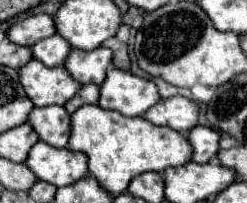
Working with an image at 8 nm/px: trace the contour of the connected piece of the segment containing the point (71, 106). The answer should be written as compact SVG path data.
M86 84L86 86L82 86L80 90L78 90L78 94L72 98L72 100L68 100L66 102L66 110L72 114L72 112L76 112L80 106L84 106L84 104L98 104L98 98L100 96L100 90L98 90L98 86L96 84Z

